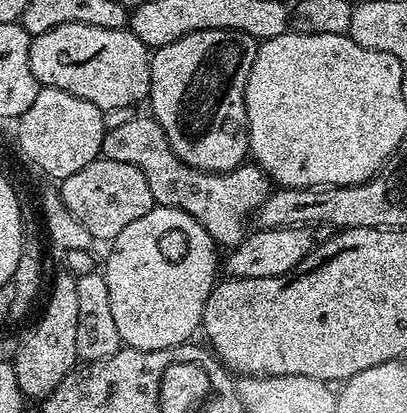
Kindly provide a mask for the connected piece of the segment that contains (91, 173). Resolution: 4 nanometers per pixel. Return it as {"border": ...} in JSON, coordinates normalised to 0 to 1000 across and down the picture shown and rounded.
{"border":[[[243,385],[216,395],[216,404],[187,414],[187,424],[150,431],[147,465],[157,501],[187,521],[206,550],[231,571],[233,586],[278,586],[280,576],[314,550],[344,521],[364,521],[364,511],[381,504],[378,465],[364,453],[364,433],[324,395],[285,395]]]}

